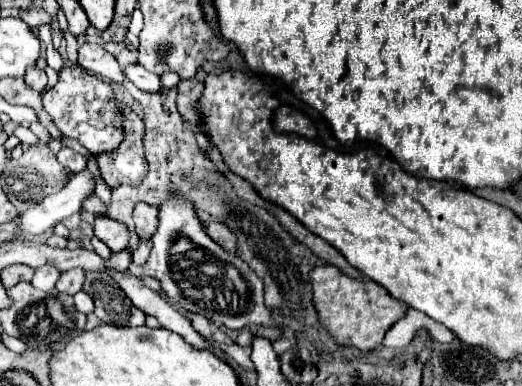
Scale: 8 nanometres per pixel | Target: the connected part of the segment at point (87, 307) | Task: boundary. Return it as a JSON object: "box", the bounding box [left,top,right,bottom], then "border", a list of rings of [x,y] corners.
{"box":[74,292,94,316],"border":[[[86,292],[74,294],[74,304],[76,304],[76,310],[80,310],[86,316],[92,314],[92,310],[94,310],[94,302],[92,302],[92,298]]]}

